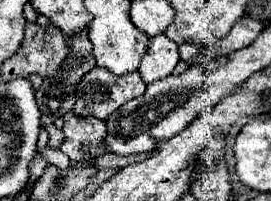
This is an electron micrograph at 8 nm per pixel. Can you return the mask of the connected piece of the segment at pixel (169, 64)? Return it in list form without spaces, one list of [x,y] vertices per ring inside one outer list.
[[[157,34],[151,40],[145,58],[141,60],[141,66],[139,66],[141,78],[147,84],[151,84],[155,80],[161,80],[175,70],[177,62],[179,62],[177,44],[173,40],[169,40],[165,34]]]

